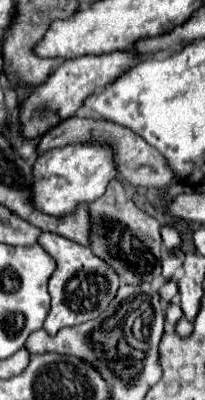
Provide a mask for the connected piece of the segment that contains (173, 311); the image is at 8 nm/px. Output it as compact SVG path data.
M171 302L171 304L167 306L167 328L173 328L181 316L183 316L181 306L179 306L177 302Z

